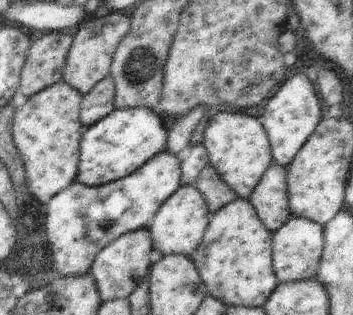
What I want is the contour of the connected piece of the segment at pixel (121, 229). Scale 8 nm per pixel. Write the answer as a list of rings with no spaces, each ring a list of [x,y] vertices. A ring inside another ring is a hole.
[[[166,149],[157,152],[136,172],[101,187],[87,187],[79,182],[63,188],[49,200],[44,214],[50,263],[61,277],[89,273],[101,250],[127,232],[150,228],[157,210],[181,186],[181,160]]]

